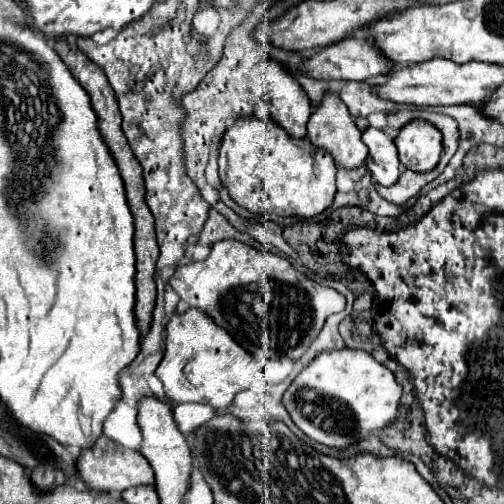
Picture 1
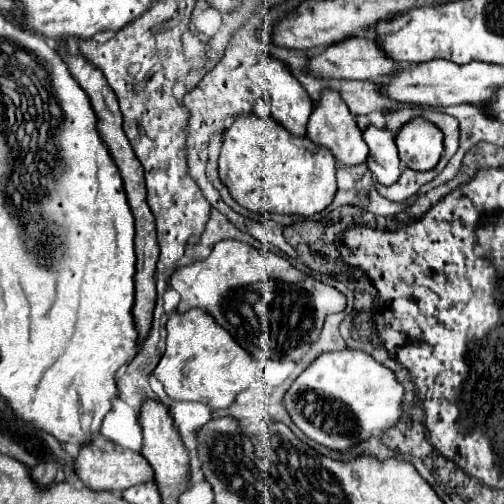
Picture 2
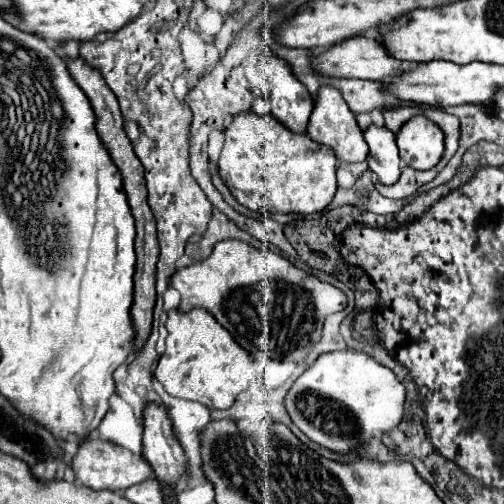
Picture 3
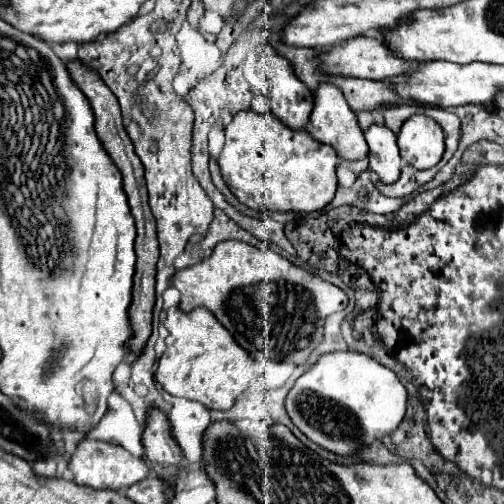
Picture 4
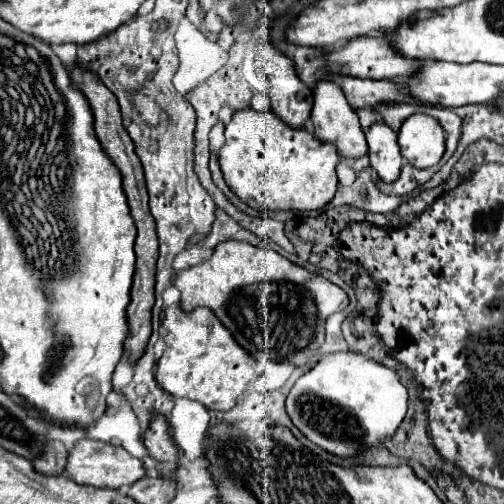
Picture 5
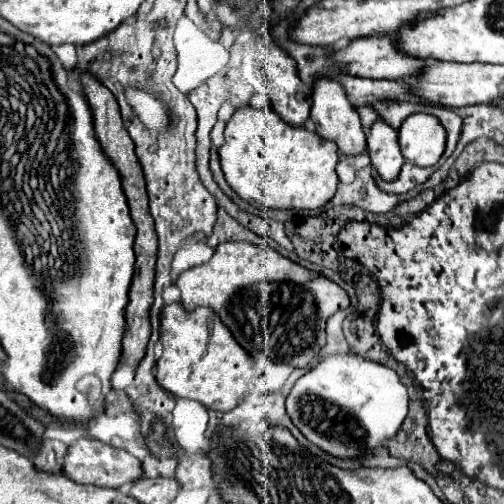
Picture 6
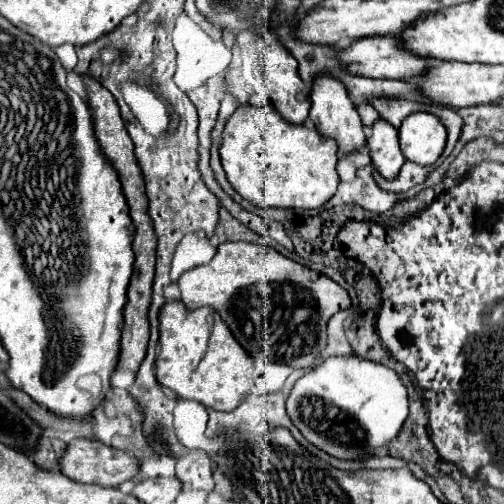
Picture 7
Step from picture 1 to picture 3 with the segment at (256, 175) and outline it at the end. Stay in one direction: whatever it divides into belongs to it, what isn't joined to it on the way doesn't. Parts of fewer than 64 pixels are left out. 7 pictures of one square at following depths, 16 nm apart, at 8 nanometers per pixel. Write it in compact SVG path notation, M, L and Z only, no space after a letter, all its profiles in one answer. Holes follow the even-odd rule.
M250 110L236 114L224 134L226 142L218 158L220 176L246 208L312 214L332 202L338 158L332 148L314 142L308 132L296 134L276 118L258 116Z

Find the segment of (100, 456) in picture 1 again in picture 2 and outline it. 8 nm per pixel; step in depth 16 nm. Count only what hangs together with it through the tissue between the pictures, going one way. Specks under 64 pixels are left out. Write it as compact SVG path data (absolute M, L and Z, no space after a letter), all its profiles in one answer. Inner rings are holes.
M106 438L92 440L92 444L84 444L84 448L80 448L74 460L74 474L84 486L92 490L112 490L112 492L148 482L154 476L150 464L144 460L142 454L134 454L132 450L126 450Z

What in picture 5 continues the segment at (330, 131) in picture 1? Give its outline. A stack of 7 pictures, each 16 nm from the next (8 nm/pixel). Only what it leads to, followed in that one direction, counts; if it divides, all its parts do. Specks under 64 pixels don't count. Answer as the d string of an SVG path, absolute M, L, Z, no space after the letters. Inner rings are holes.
M320 80L320 82L314 86L312 100L314 100L314 106L312 106L312 114L310 114L310 122L312 122L310 128L312 128L312 132L314 132L320 140L326 140L326 142L336 144L338 154L342 154L342 156L346 156L346 158L356 158L356 156L362 156L362 154L368 152L366 136L364 136L364 130L362 130L362 126L360 126L358 114L356 114L356 110L350 106L350 102L348 102L346 96L344 96L344 90L342 90L336 82Z

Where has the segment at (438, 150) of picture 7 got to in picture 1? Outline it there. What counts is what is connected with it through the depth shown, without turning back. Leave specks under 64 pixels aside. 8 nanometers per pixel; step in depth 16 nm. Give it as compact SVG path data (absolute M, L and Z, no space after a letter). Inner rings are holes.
M420 118L408 122L394 142L402 164L416 172L432 170L442 154L442 132Z

